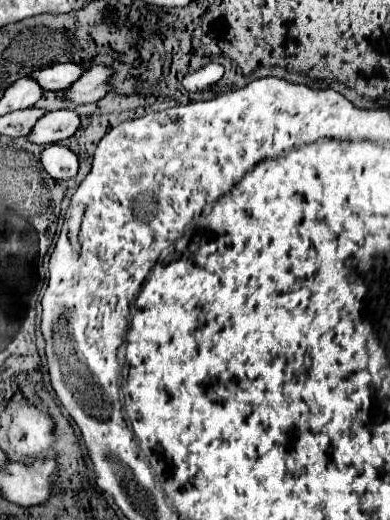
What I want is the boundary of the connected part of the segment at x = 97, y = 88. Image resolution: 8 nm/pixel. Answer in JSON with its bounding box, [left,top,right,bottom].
[64,64,114,104]

